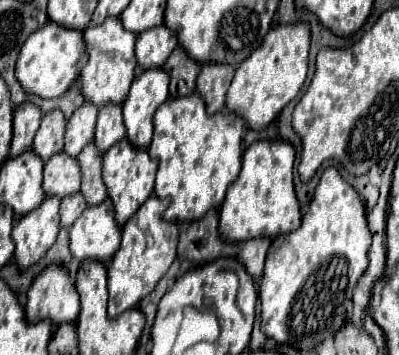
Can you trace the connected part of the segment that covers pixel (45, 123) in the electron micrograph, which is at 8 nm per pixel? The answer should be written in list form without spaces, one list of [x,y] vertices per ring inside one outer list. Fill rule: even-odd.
[[[50,110],[44,114],[40,130],[34,138],[32,150],[42,158],[48,160],[50,156],[62,152],[64,146],[64,130],[66,130],[66,118],[60,110]]]

